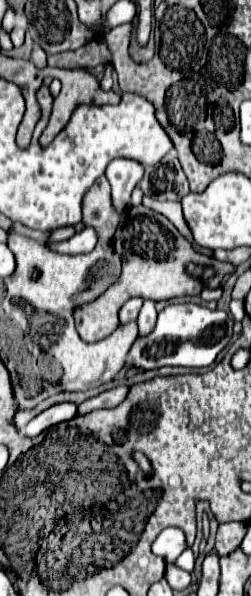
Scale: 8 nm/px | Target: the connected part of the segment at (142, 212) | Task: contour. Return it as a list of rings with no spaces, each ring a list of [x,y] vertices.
[[[131,206],[125,212],[123,224],[117,226],[113,236],[113,248],[121,254],[121,278],[113,286],[95,298],[89,304],[77,306],[73,310],[77,332],[85,342],[97,342],[109,336],[117,326],[119,308],[133,296],[149,298],[149,300],[171,300],[177,296],[197,296],[203,288],[219,288],[223,276],[227,272],[235,272],[233,264],[219,262],[205,254],[199,254],[191,248],[187,238],[159,212],[149,210],[145,206]]]

